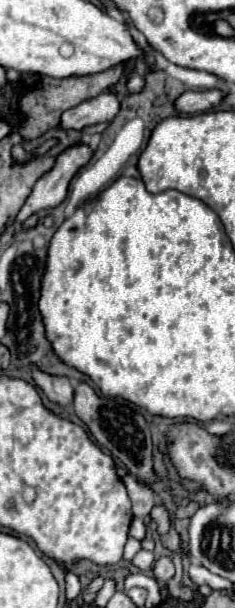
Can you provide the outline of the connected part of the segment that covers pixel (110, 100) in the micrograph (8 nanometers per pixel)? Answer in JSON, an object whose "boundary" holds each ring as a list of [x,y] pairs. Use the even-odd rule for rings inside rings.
{"boundary":[[[99,94],[93,100],[81,102],[75,108],[69,108],[61,114],[61,128],[63,130],[83,130],[87,126],[109,122],[119,112],[119,98],[115,94]]]}

